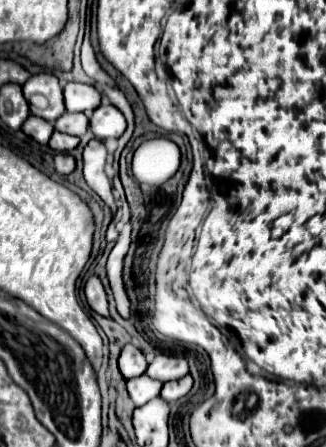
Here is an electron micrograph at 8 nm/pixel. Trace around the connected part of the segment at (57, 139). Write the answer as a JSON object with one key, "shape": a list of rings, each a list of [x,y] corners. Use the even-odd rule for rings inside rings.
{"shape":[[[53,132],[51,140],[49,140],[49,146],[55,150],[55,152],[71,152],[75,146],[79,144],[79,138],[77,136],[69,136],[69,134],[61,134],[61,132]]]}

